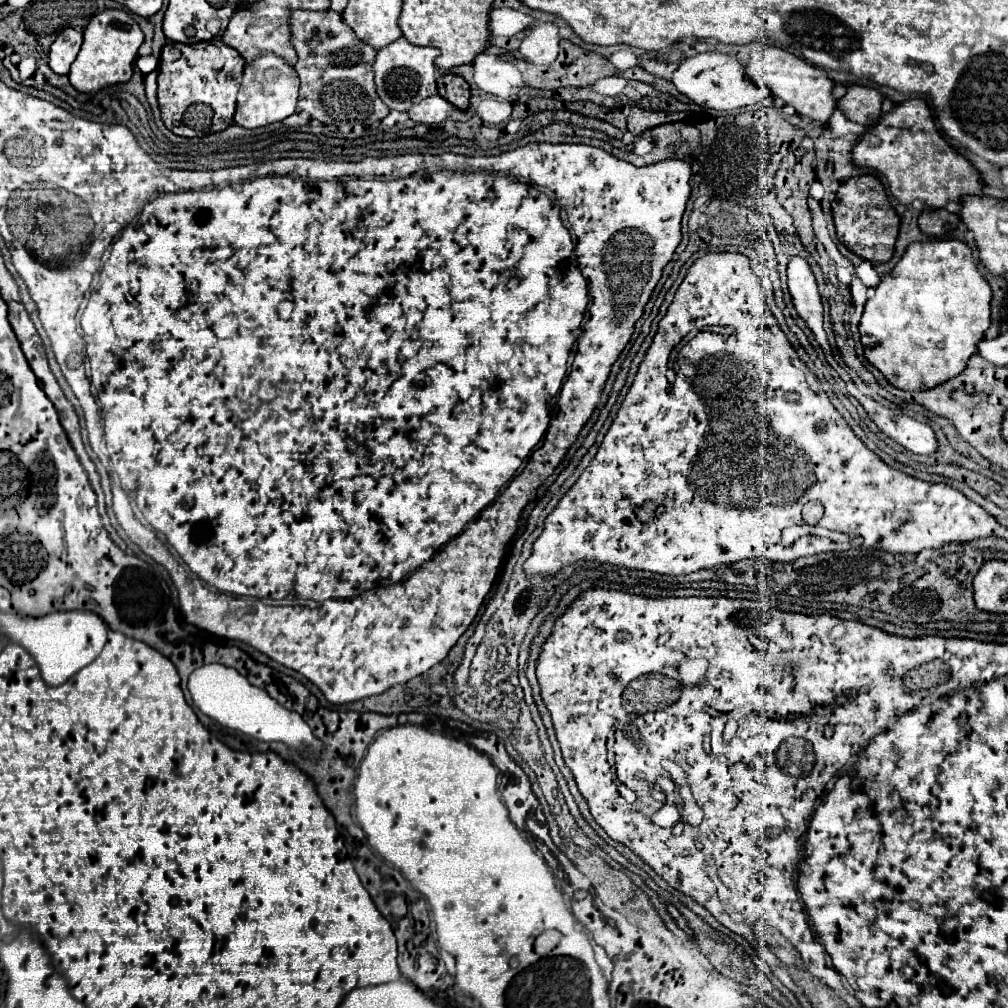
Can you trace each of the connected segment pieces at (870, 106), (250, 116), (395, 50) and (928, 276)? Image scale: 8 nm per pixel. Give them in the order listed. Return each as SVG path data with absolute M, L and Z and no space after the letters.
M848 84L846 94L838 100L838 110L852 122L872 126L880 120L882 94L876 88L868 88L862 84Z
M262 54L252 64L246 64L242 86L238 92L238 108L234 114L234 122L244 128L260 128L272 122L280 122L296 112L298 102L298 74L292 66L284 64L274 54Z
M398 38L392 44L380 48L376 52L376 60L372 64L374 84L376 84L376 92L378 92L380 100L392 110L406 112L414 104L436 94L438 68L434 64L434 60L438 54L440 54L438 48L416 46L416 44L410 44L406 38Z
M932 240L914 242L906 248L900 262L882 276L874 288L874 296L868 298L860 320L860 340L864 356L878 368L884 378L902 390L926 390L958 376L968 358L976 352L978 342L984 338L990 326L990 284L980 274L972 250L960 240Z

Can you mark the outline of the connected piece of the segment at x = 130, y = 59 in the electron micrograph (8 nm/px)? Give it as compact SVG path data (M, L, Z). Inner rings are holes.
M104 10L96 14L84 30L84 44L70 68L70 84L78 92L98 92L112 84L128 82L138 58L138 48L144 40L140 26L124 10Z

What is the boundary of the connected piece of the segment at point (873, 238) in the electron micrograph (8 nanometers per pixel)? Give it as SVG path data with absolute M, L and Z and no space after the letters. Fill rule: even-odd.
M858 176L840 184L832 202L834 226L838 240L864 260L874 264L888 262L894 254L894 242L900 230L900 218L888 202L884 186L876 176Z

